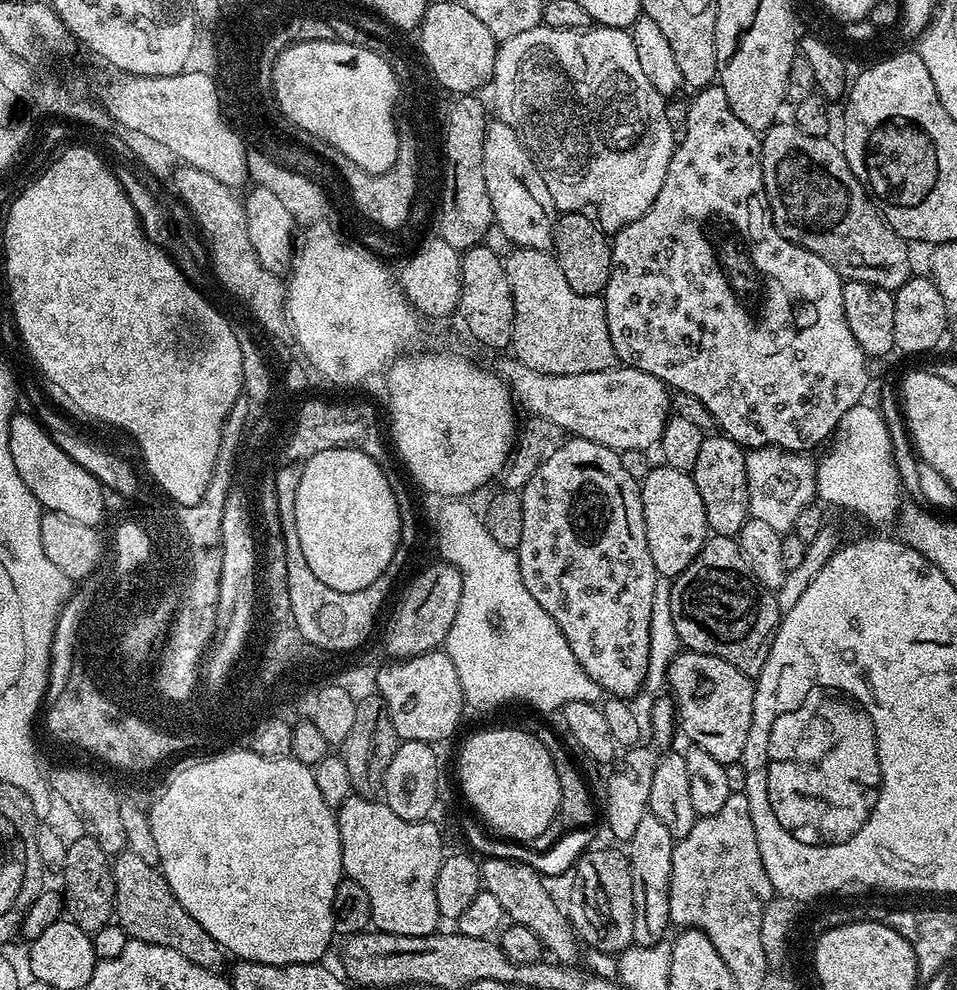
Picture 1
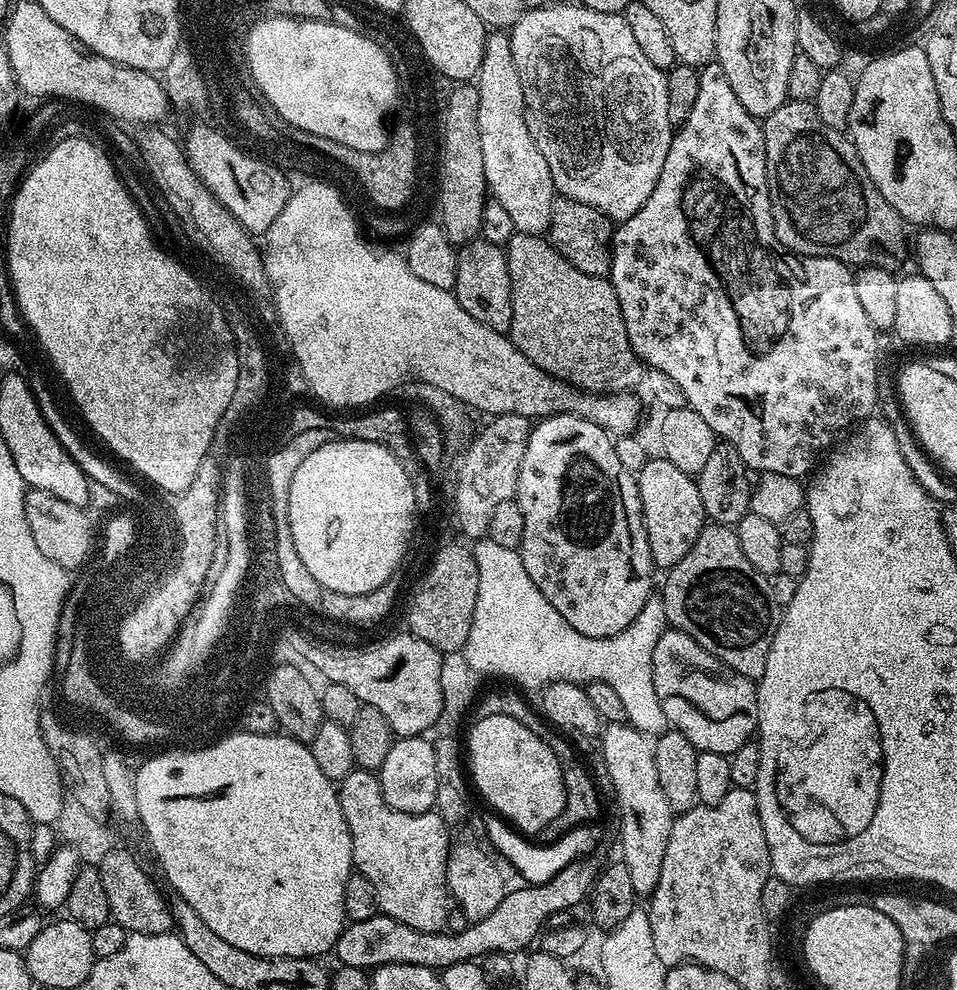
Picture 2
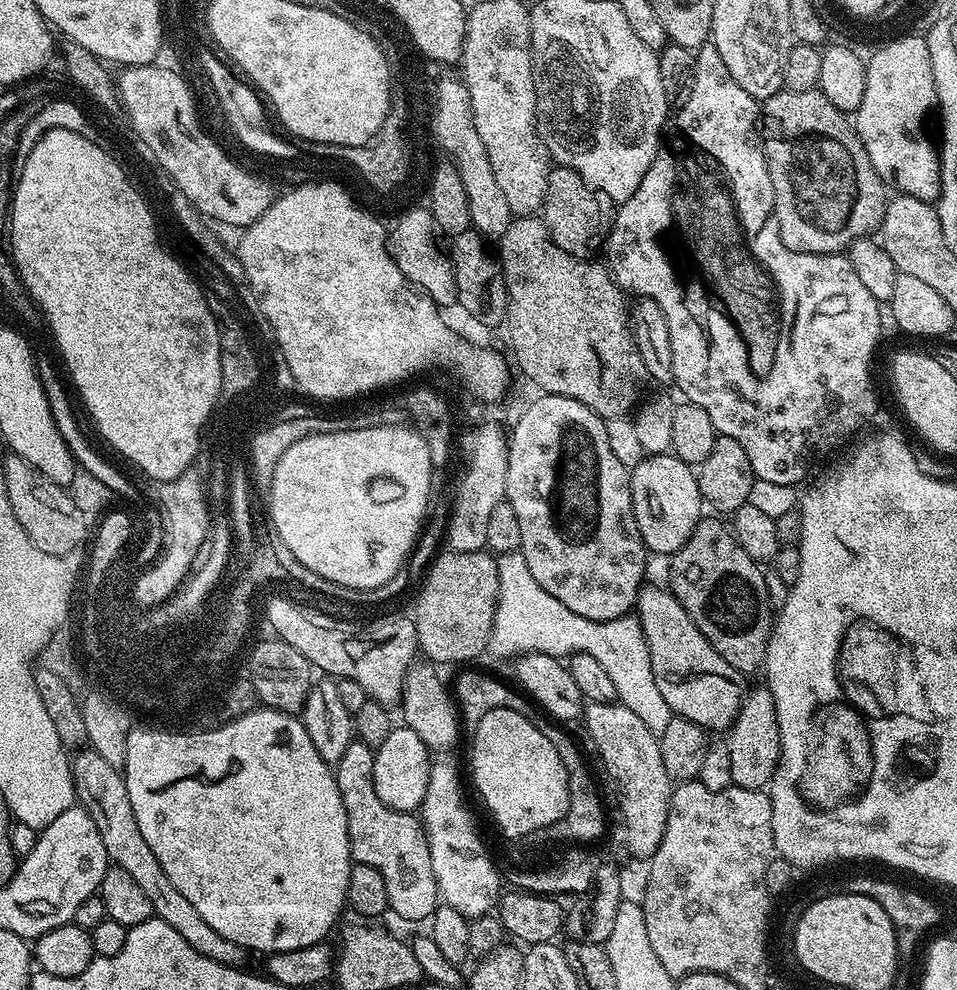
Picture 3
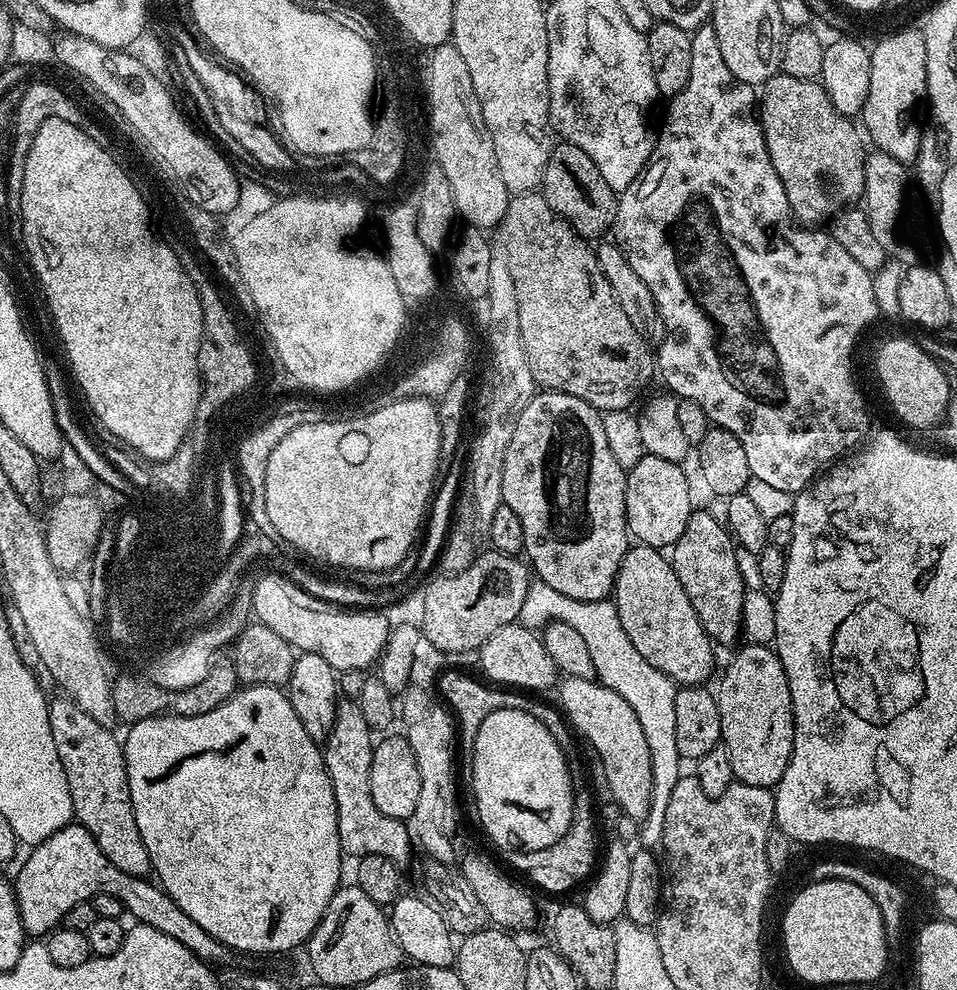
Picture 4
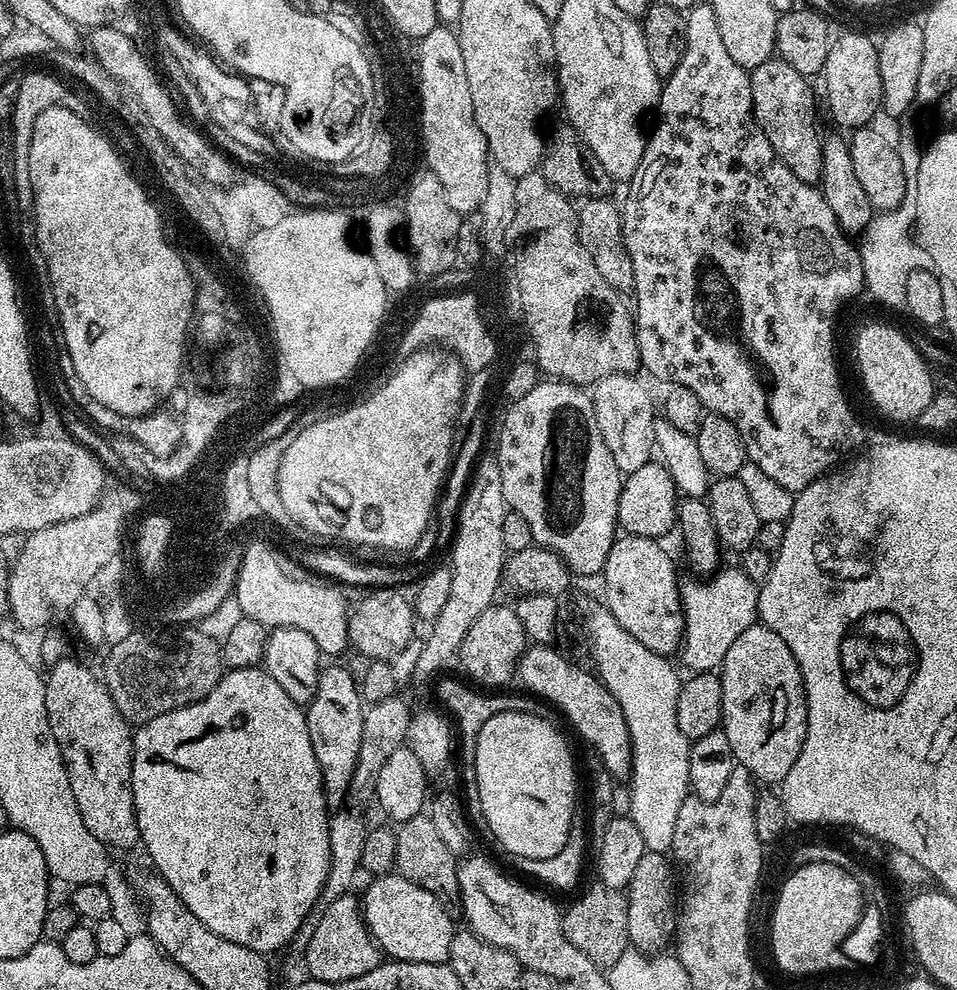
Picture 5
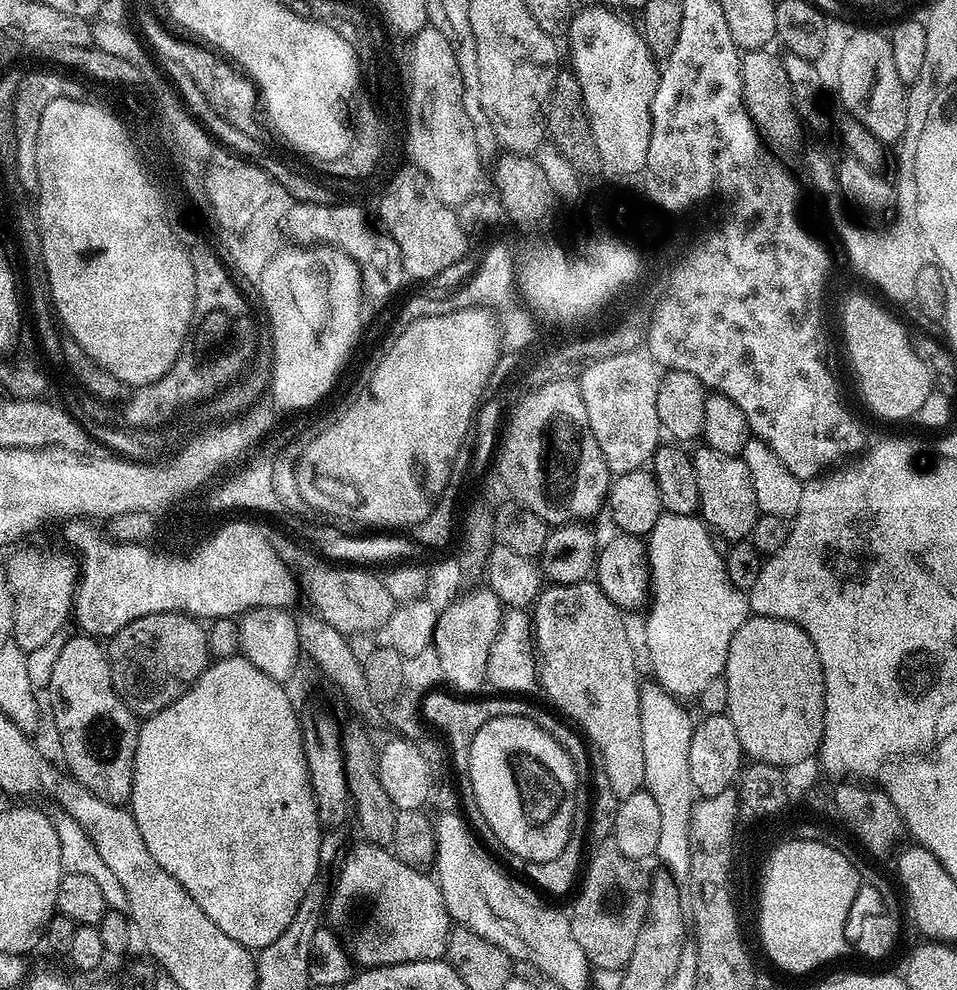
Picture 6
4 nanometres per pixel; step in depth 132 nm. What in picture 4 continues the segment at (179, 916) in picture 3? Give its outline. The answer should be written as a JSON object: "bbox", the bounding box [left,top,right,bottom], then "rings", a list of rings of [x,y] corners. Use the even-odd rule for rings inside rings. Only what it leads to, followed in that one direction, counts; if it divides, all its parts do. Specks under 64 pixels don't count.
{"bbox":[48,698,152,877],"rings":[[[67,698],[59,699],[53,699],[48,706],[50,734],[54,734],[58,758],[62,758],[66,770],[73,817],[92,835],[94,842],[98,842],[98,850],[102,850],[118,870],[131,876],[147,877],[152,872],[152,863],[134,818],[123,743],[118,736],[116,740],[108,724],[99,724],[90,718],[82,706]]]}

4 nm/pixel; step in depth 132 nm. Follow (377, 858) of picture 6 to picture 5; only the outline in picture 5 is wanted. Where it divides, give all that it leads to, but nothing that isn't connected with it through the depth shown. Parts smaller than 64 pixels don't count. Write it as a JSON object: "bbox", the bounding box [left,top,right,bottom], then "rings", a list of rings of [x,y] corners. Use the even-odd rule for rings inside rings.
{"bbox":[362,874,454,964],"rings":[[[399,874],[375,877],[362,895],[364,921],[370,934],[385,957],[410,962],[442,964],[450,954],[454,925],[448,917],[449,909],[441,904],[430,890],[422,890]]]}

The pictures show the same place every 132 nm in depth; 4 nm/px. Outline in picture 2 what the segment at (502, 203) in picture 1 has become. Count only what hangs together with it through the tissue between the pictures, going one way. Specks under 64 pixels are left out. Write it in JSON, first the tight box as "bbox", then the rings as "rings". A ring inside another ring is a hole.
{"bbox":[478,30,558,236],"rings":[[[504,30],[489,31],[484,47],[482,66],[478,73],[478,134],[482,138],[482,166],[491,199],[496,200],[498,206],[506,210],[506,214],[510,214],[517,232],[535,236],[547,233],[552,217],[552,203],[556,201],[558,193],[554,178],[550,178],[550,166],[546,166],[546,158],[542,158],[542,150],[538,150],[534,138],[530,138],[530,130],[524,121],[522,84],[514,66],[514,54],[510,50],[510,35]]]}

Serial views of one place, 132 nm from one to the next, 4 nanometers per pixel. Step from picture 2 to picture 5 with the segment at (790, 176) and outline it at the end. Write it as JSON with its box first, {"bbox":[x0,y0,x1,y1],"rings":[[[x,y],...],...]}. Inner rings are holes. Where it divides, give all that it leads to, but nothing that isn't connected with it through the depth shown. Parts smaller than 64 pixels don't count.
{"bbox":[751,58,822,184],"rings":[[[773,58],[762,66],[751,69],[752,113],[756,124],[766,134],[776,156],[782,158],[798,178],[807,184],[816,184],[822,166],[821,137],[816,136],[816,96],[812,93],[809,77],[798,74],[794,66]]]}

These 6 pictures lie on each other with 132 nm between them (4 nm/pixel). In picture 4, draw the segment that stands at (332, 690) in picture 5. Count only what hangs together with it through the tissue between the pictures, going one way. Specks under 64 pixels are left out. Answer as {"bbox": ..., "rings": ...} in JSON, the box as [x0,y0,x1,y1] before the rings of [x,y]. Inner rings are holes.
{"bbox":[322,698,414,866],"rings":[[[344,698],[337,703],[334,730],[330,730],[327,740],[323,741],[322,751],[324,765],[330,778],[330,786],[334,790],[334,802],[338,810],[338,838],[340,839],[341,853],[352,855],[352,858],[362,856],[381,856],[390,858],[390,862],[404,866],[412,856],[414,836],[409,825],[398,818],[386,818],[378,806],[374,806],[374,798],[370,798],[370,762],[374,747],[374,730],[362,715],[359,703],[352,698]]]}

